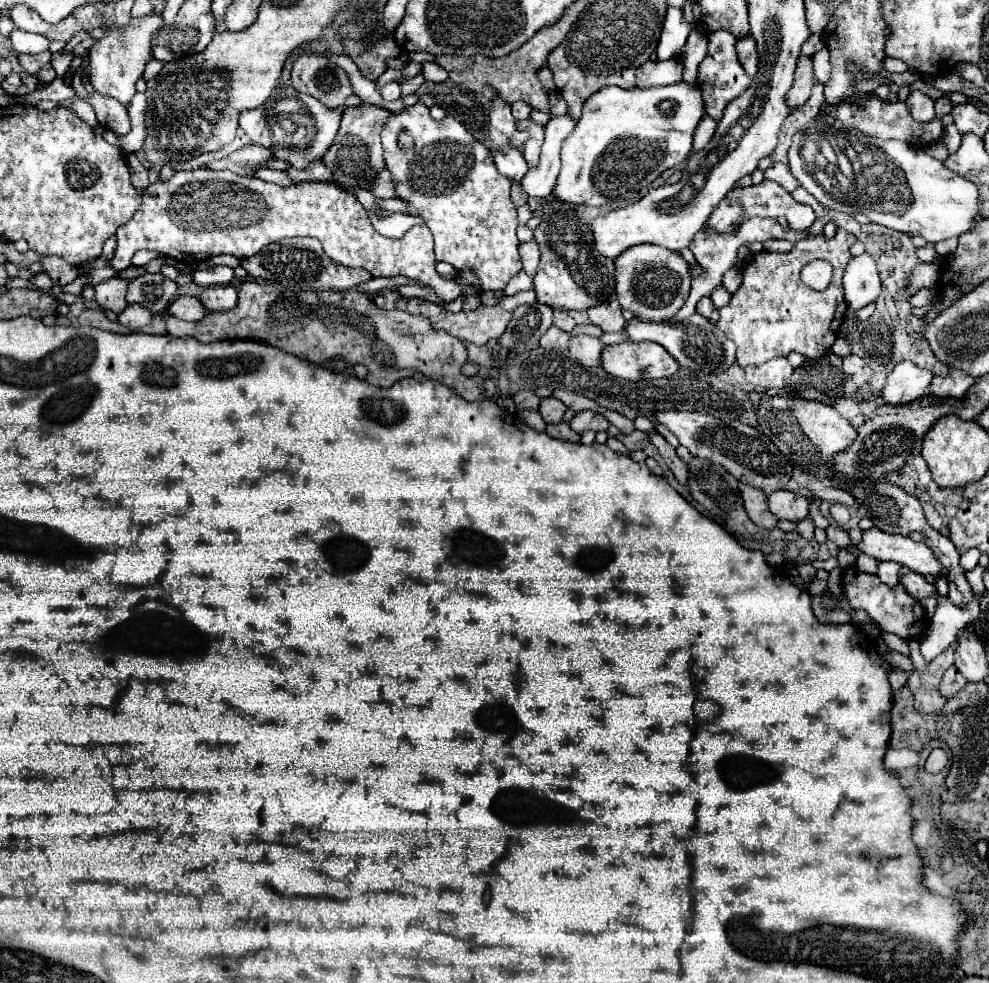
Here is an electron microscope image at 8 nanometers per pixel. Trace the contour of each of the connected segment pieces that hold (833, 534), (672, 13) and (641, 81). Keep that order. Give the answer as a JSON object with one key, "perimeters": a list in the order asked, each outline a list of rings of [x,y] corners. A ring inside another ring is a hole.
{"perimeters":[[[[829,525],[829,527],[825,529],[825,533],[827,533],[829,541],[837,543],[839,547],[853,547],[853,541],[849,539],[849,533],[847,533],[843,527],[835,527],[835,525]]],[[[667,7],[665,27],[663,27],[663,33],[657,45],[657,57],[659,59],[679,57],[681,49],[687,43],[689,33],[691,33],[691,23],[683,17],[683,9]]],[[[680,60],[668,61],[666,63],[665,61],[645,61],[635,71],[637,87],[641,87],[641,89],[651,87],[651,85],[671,85],[671,83],[677,83],[677,81],[683,80],[682,75],[683,64]]]]}

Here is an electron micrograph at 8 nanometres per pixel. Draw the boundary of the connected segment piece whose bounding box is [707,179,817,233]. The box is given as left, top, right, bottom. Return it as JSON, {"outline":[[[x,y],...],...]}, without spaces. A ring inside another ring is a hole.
{"outline":[[[763,181],[759,185],[751,185],[751,187],[743,187],[743,189],[735,189],[731,193],[725,195],[725,199],[721,199],[721,203],[717,205],[717,209],[711,213],[707,225],[711,231],[719,231],[719,233],[733,233],[733,225],[737,223],[737,219],[751,219],[751,217],[785,217],[789,221],[789,227],[793,231],[805,231],[813,225],[815,211],[809,205],[797,203],[791,193],[787,193],[779,183],[775,181]]]}

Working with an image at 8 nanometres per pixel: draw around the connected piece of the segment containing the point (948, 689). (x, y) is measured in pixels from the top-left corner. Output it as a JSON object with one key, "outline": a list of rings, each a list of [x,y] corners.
{"outline":[[[951,665],[947,671],[945,671],[945,675],[943,675],[943,679],[941,679],[941,687],[939,687],[939,691],[945,695],[945,697],[953,697],[959,689],[963,689],[967,685],[967,679],[959,673],[959,669],[955,667],[955,665]]]}

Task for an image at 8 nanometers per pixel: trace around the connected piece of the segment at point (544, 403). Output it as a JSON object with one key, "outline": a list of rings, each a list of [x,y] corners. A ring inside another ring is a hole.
{"outline":[[[545,397],[539,403],[539,413],[543,415],[545,423],[559,423],[563,419],[565,411],[567,411],[567,407],[555,397]]]}

